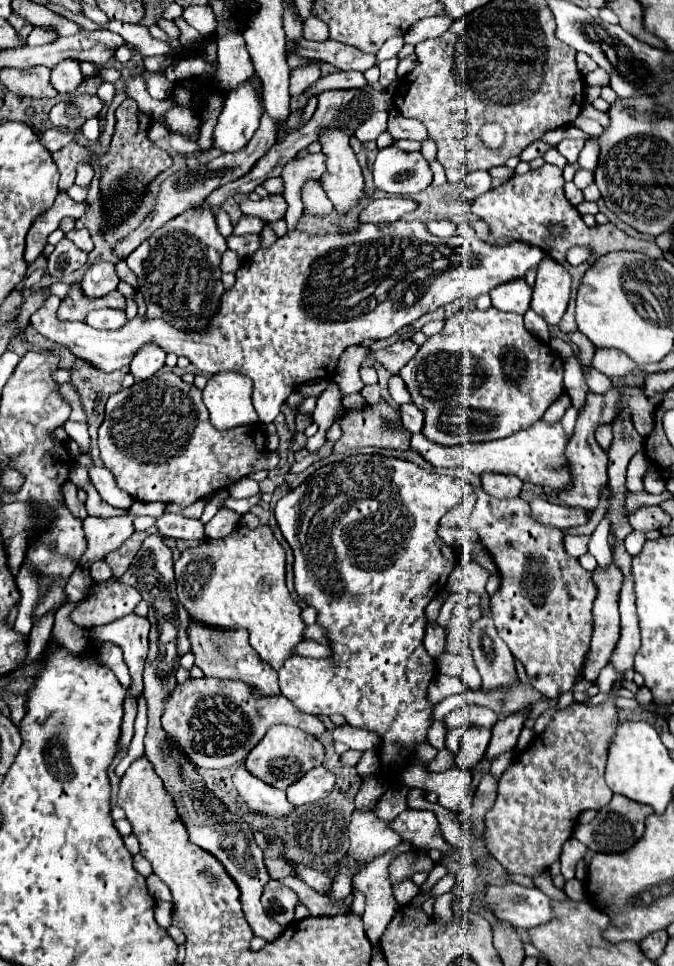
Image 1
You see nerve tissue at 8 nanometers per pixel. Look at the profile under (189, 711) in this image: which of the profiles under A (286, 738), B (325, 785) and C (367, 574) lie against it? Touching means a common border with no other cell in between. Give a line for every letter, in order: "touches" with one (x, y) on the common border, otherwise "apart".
A: touches (272, 727)
B: apart
C: touches (297, 707)

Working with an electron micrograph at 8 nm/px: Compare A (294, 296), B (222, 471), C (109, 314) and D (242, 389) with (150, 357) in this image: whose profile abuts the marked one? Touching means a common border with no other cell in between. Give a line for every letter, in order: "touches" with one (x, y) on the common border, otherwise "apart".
A: touches (146, 343)
B: touches (147, 378)
C: apart
D: apart

